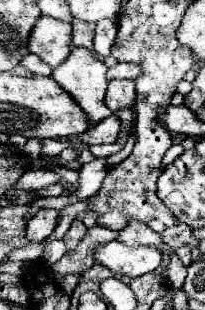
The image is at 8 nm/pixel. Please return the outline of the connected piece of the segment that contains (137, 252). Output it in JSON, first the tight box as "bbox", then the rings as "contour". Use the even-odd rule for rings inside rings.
{"bbox":[94,240,162,278],"contour":[[[118,240],[100,244],[94,250],[94,260],[114,274],[136,278],[146,272],[154,272],[162,264],[162,252],[148,246],[130,248]]]}

